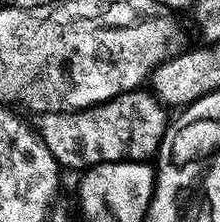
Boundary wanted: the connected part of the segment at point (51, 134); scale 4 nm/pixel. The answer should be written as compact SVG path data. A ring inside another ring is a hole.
M130 90L87 110L42 114L37 129L64 169L84 171L101 162L146 161L158 151L169 124L166 111L150 91Z

